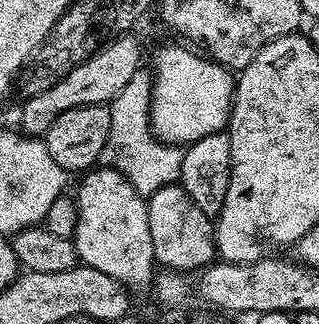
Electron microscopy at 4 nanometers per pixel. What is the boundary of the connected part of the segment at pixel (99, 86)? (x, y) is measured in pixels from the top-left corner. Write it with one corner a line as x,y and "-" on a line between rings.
134,35
118,37
115,41
107,41
102,48
97,49
84,63
80,63
60,83
48,87
48,91
40,91
35,97
25,98
22,105
21,132
27,137
45,138
48,127
56,123
64,111
72,111
72,107
85,105
106,105
123,90
128,79
132,78
142,62
142,49

